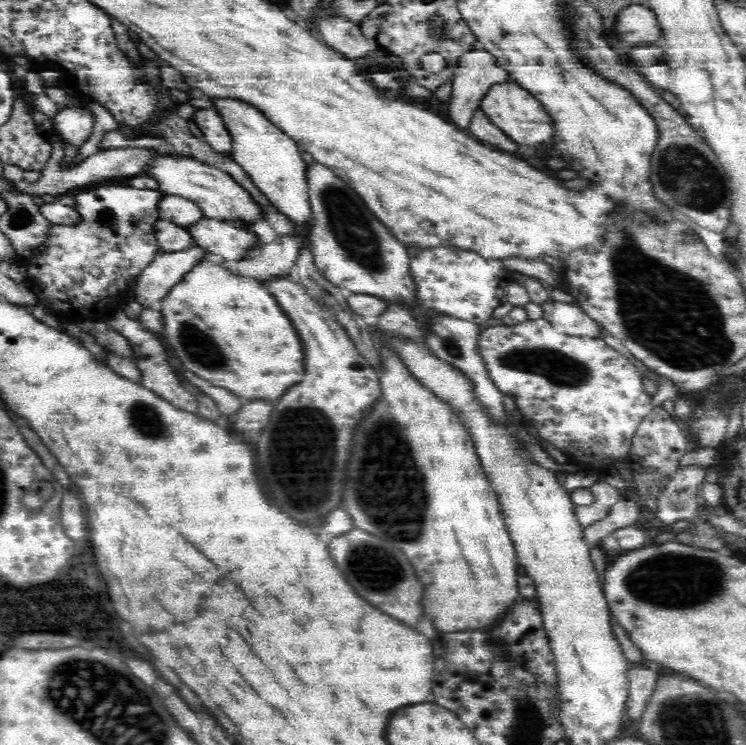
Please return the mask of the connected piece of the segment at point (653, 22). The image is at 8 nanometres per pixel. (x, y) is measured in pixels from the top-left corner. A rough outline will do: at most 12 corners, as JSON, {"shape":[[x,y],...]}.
{"shape":[[645,3],[620,10],[614,45],[627,52],[662,34]]}

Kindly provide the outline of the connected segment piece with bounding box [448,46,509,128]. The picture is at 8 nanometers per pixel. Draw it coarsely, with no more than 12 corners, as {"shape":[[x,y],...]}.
{"shape":[[490,51],[465,52],[451,80],[448,112],[467,128],[494,83],[509,80]]}

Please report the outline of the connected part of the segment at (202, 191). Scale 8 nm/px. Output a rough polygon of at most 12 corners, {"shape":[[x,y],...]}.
{"shape":[[156,154],[159,189],[238,226],[262,207],[230,174],[194,157]]}

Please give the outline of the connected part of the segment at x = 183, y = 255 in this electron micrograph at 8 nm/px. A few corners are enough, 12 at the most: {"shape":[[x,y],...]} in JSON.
{"shape":[[195,245],[157,254],[138,274],[134,300],[161,301],[208,253]]}

